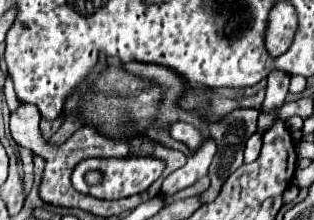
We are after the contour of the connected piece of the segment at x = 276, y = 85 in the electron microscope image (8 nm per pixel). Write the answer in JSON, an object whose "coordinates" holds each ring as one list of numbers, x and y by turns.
{"coordinates":[[272,70,268,74,268,86,266,86,266,100,264,100,264,112,276,110,284,104,284,98,288,94,288,82,290,76,280,72,280,70]]}

